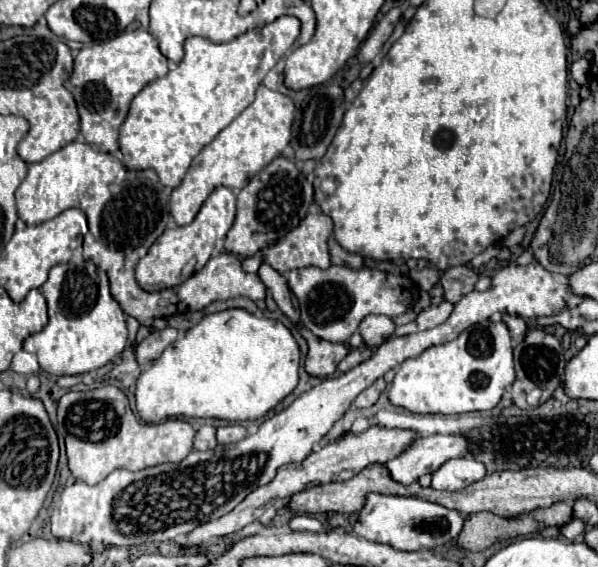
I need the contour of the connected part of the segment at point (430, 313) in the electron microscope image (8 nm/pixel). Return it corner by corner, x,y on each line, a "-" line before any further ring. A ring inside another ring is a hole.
444,300
442,304
438,306
430,306
426,310
422,310
414,322
406,324
406,326
398,326
396,328
396,334
398,336
404,336
404,334
412,334
412,332
422,332
422,330
428,330
428,328
434,328
438,324
442,324
454,310
454,304

